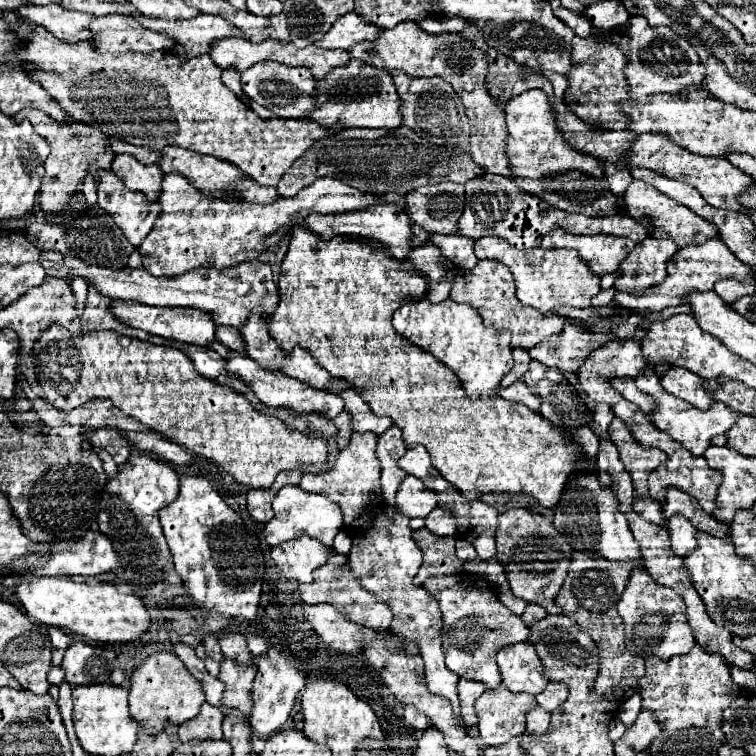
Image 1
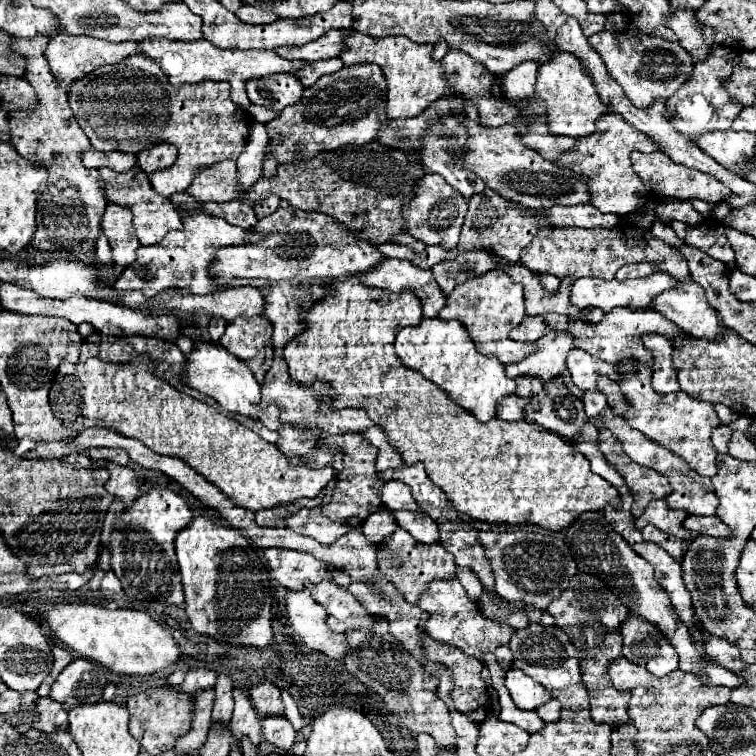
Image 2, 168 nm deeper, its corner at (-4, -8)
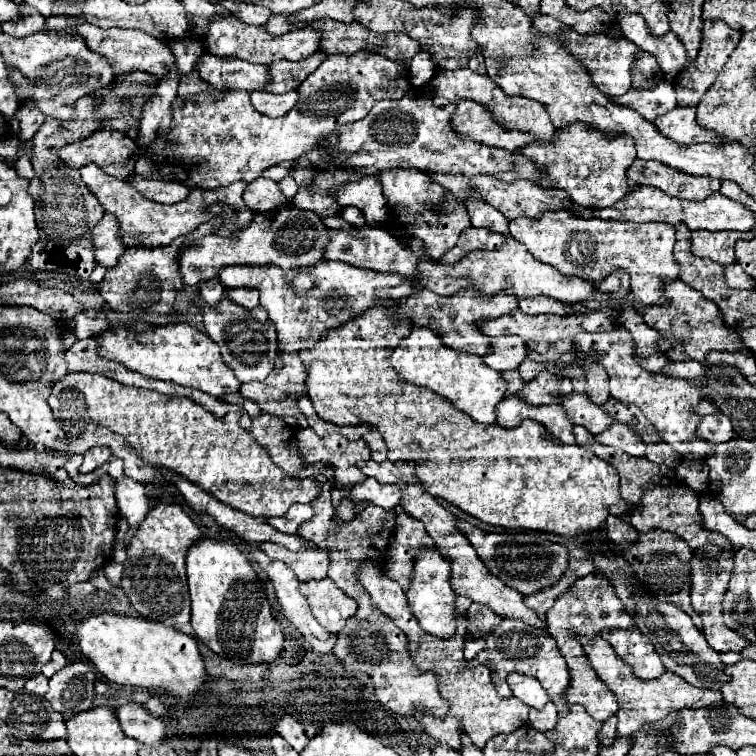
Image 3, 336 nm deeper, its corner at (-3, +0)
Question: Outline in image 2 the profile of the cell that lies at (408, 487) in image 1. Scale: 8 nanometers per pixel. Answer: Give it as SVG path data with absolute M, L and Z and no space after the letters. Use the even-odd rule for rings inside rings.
M389 480L385 482L385 486L379 490L381 502L383 506L391 508L391 510L409 510L409 512L421 512L419 504L415 502L411 488L405 486L403 482L397 480Z

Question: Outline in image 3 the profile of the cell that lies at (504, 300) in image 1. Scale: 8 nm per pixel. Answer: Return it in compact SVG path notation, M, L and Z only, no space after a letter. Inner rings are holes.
M422 290L410 294L400 302L400 312L396 318L408 318L414 322L414 326L424 326L434 330L442 338L442 344L452 350L480 356L480 354L488 354L488 336L484 336L476 328L476 322L480 318L494 318L494 316L498 318L500 314L508 314L508 310L516 310L516 308L518 308L518 300L510 294L498 294L492 296L490 300L476 294L476 290L462 290L460 294L454 296L438 296L430 290Z

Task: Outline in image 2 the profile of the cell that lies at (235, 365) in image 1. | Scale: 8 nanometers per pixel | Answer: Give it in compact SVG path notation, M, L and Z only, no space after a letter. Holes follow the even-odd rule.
M199 342L197 348L187 356L185 382L191 388L215 398L225 410L261 420L263 426L267 426L269 430L279 430L283 426L283 422L279 420L279 414L281 414L279 406L267 406L267 408L259 406L261 404L261 384L255 380L247 362L241 362L241 358L235 358L223 346L217 346L213 342Z

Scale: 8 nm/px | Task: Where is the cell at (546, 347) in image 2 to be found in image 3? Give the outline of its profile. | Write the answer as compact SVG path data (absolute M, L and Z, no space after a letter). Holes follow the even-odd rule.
M496 336L490 338L488 342L490 352L486 356L482 356L484 364L504 372L504 370L516 370L520 366L520 362L526 360L526 342L522 338L516 336Z

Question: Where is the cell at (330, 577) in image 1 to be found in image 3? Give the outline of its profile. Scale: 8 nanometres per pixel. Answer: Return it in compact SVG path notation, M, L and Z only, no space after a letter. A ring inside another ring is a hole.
M330 578L302 582L300 592L308 598L316 620L330 634L338 634L346 620L356 614L356 600L344 594Z

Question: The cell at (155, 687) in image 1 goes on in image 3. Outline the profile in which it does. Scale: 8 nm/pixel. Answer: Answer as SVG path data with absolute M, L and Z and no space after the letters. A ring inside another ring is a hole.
M124 704L116 710L116 718L126 736L140 740L148 746L158 746L166 738L166 724L160 718L154 718L140 704Z

